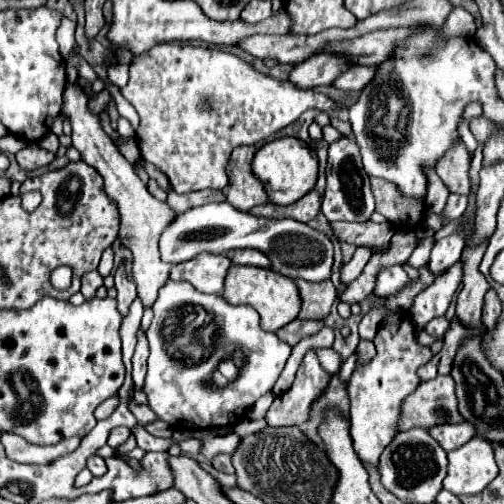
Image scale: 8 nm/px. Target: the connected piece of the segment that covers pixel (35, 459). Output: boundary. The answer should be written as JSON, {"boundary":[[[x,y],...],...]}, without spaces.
{"boundary":[[[5,432],[1,436],[1,442],[5,446],[5,452],[11,460],[15,462],[25,462],[25,464],[47,464],[73,452],[80,444],[81,438],[73,436],[62,439],[56,445],[52,446],[37,446],[27,442],[25,438],[13,434],[13,432]]]}

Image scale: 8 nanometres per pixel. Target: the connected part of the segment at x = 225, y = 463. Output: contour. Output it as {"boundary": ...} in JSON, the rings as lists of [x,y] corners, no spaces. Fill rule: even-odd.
{"boundary":[[[217,454],[213,458],[213,466],[221,472],[227,472],[227,474],[233,474],[233,464],[231,464],[231,456],[229,454]]]}

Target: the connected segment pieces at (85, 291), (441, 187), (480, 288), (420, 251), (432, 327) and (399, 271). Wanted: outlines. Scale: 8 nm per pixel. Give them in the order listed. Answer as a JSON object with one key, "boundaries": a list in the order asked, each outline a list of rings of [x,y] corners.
{"boundaries":[[[[93,270],[93,272],[87,272],[83,278],[81,278],[81,294],[87,298],[87,300],[93,300],[95,298],[95,292],[97,288],[103,286],[103,278]]],[[[429,170],[427,176],[429,176],[429,192],[427,192],[427,198],[425,198],[427,210],[435,212],[437,216],[443,216],[443,210],[445,210],[445,204],[447,204],[447,196],[449,196],[449,190],[445,188],[445,184],[441,182],[441,178],[437,176],[435,170]]],[[[485,244],[481,248],[465,248],[465,276],[463,290],[457,296],[457,320],[467,328],[477,328],[481,324],[481,306],[483,298],[489,290],[485,276],[479,272],[479,262],[485,252]]],[[[425,238],[419,242],[419,246],[413,250],[413,254],[409,256],[407,260],[407,266],[413,266],[413,268],[421,268],[429,262],[429,254],[431,254],[431,248],[433,248],[435,240],[433,238]]],[[[445,316],[435,318],[435,320],[431,320],[431,322],[425,326],[425,330],[427,330],[429,334],[437,336],[437,338],[443,338],[443,334],[449,330],[449,320],[447,320]]],[[[391,266],[391,268],[383,268],[377,276],[377,286],[375,286],[375,294],[381,298],[393,296],[397,292],[401,292],[405,286],[411,284],[411,278],[407,276],[407,272],[401,266]]]]}

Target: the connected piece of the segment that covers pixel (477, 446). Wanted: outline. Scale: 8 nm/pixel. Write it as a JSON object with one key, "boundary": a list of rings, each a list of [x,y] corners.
{"boundary":[[[473,436],[447,456],[449,472],[443,480],[443,488],[453,494],[477,494],[499,474],[493,448],[481,436]]]}

